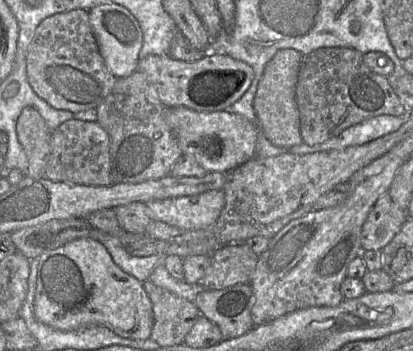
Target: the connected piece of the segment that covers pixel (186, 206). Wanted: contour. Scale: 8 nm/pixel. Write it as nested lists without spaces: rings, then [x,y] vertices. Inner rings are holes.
[[[208,190],[193,196],[153,200],[146,204],[153,221],[162,221],[186,230],[198,230],[209,227],[218,219],[224,206],[224,192]]]

